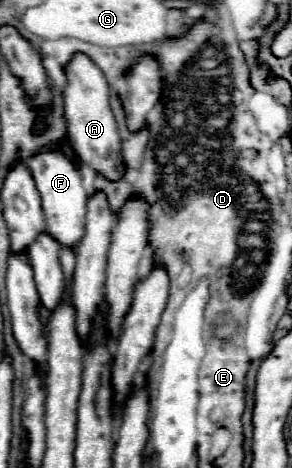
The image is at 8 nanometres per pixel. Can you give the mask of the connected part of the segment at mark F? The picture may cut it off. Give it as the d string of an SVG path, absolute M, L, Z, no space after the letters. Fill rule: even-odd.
M59 148L55 152L39 154L39 156L31 158L27 168L31 172L31 178L35 180L37 192L43 202L43 214L45 214L45 222L47 222L45 232L53 240L57 240L59 246L75 248L79 244L79 240L85 236L85 204L87 204L79 168L75 164L71 164L71 160Z

